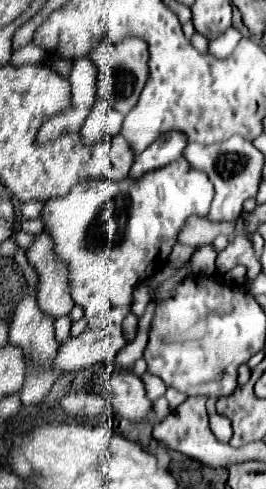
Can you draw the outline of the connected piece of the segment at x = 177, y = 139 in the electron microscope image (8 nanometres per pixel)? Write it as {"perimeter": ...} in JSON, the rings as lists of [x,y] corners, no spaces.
{"perimeter":[[[167,132],[167,134],[159,136],[159,140],[155,140],[155,144],[151,144],[151,148],[147,148],[145,152],[141,152],[135,158],[129,178],[139,180],[147,172],[163,168],[173,160],[179,160],[183,156],[185,146],[187,146],[187,138],[181,132]]]}

